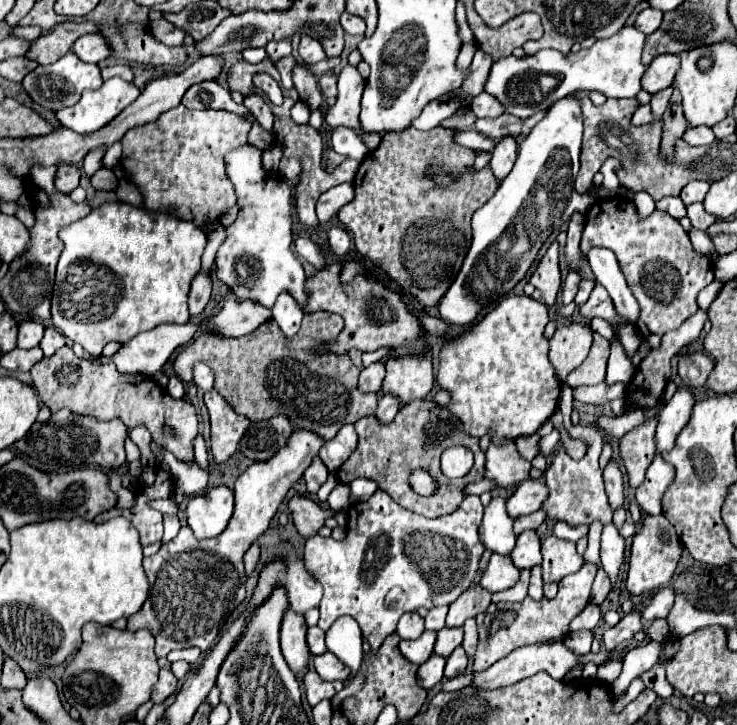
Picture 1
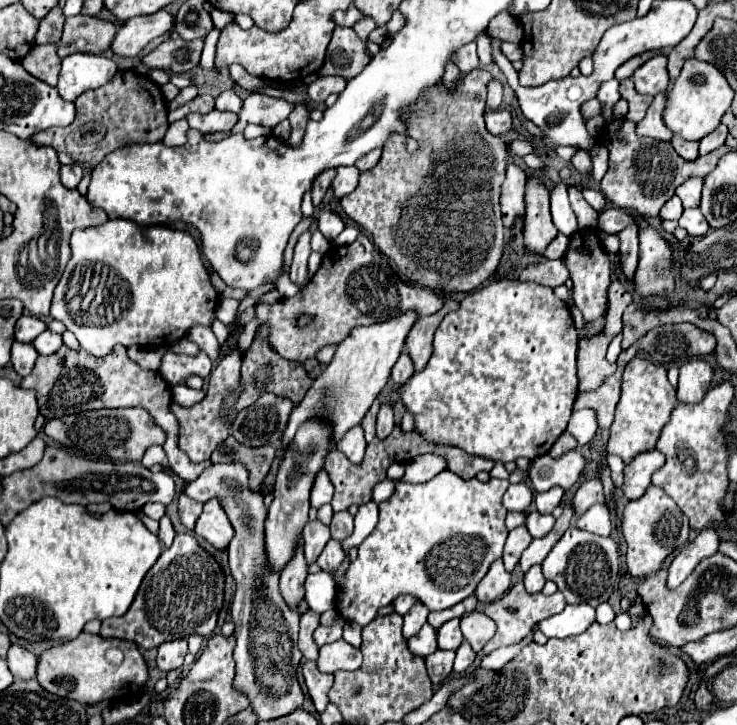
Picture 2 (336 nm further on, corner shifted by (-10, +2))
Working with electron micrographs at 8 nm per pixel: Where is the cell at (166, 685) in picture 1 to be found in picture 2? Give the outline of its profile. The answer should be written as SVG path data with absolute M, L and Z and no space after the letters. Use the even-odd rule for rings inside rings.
M174 640L174 642L164 642L160 648L158 648L158 668L162 672L170 672L170 670L176 670L176 668L182 668L182 662L184 662L184 656L188 652L188 644L186 640Z

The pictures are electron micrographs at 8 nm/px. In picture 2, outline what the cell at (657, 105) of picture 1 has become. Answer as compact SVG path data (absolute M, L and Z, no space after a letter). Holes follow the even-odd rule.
M666 94L654 96L654 102L650 104L644 120L638 122L636 132L640 136L652 136L652 138L658 138L658 140L670 140L672 138L672 130L668 130L664 120L662 120L664 108L666 108Z

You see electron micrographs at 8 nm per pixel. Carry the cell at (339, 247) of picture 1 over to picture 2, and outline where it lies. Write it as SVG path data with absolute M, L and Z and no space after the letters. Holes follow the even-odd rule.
M324 210L324 212L320 212L320 216L318 216L318 230L326 236L326 240L334 242L336 236L344 230L344 222L342 222L342 218L340 218L338 214Z

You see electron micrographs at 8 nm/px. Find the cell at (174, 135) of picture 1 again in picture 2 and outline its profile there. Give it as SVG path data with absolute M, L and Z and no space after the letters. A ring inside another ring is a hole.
M212 110L210 114L188 114L186 120L198 132L226 132L238 122L238 114Z

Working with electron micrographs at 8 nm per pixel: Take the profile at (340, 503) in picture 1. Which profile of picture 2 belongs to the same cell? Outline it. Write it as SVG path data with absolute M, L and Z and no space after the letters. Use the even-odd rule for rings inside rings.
M312 522L306 524L306 530L302 534L302 544L304 544L304 554L306 554L306 562L314 564L318 554L324 550L326 542L330 540L330 530L328 526L312 526Z

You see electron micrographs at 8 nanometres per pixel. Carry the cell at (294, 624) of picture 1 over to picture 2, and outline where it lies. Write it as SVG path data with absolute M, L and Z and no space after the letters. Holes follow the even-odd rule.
M298 546L296 558L292 558L290 564L286 566L286 570L282 570L282 574L280 574L280 592L292 610L298 610L300 602L304 600L306 576L308 576L308 566L306 566L306 560L302 554L302 546Z

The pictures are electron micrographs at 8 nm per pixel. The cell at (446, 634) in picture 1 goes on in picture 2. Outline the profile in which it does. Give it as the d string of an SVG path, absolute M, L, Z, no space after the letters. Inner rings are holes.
M448 620L440 630L438 630L438 648L442 650L458 650L462 644L462 632L460 632L460 620Z

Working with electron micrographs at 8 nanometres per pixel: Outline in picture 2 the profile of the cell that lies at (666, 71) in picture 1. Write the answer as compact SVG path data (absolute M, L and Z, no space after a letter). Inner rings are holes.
M654 56L650 58L642 68L638 68L632 74L634 86L638 94L650 94L656 96L660 92L668 90L668 70L666 70L666 56Z

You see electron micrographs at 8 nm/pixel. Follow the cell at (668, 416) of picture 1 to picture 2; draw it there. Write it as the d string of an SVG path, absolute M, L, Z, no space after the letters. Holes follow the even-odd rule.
M690 360L680 366L680 380L678 380L678 402L684 404L698 404L706 396L712 382L712 366L704 360Z

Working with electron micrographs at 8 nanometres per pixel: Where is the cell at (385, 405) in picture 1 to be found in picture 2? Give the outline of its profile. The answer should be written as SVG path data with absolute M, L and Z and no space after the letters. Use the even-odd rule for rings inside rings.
M402 352L400 358L398 358L398 362L392 368L392 380L394 380L396 386L402 386L402 384L406 384L410 380L412 374L414 374L414 366L412 366L408 354Z

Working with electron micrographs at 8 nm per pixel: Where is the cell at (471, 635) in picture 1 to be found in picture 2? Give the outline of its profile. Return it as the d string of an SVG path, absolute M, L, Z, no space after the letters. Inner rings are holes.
M472 612L460 618L460 628L464 638L472 644L476 652L484 648L484 644L496 634L496 624L484 612Z

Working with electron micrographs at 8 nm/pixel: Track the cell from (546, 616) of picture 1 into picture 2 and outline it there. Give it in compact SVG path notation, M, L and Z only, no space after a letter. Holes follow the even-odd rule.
M516 584L516 586L510 588L502 598L498 598L498 600L494 600L494 602L490 602L490 604L486 606L484 614L490 616L490 618L496 622L498 630L496 630L494 638L492 638L482 650L484 650L486 654L490 654L492 650L496 650L496 648L500 648L500 646L510 646L510 644L520 642L520 640L530 632L530 628L532 628L536 622L540 622L540 620L544 620L544 618L550 618L550 616L554 616L554 614L558 614L558 612L562 612L564 606L566 606L566 600L564 600L564 596L562 596L560 592L556 592L556 594L552 594L552 596L544 596L542 592L538 592L538 594L528 594L522 584Z

